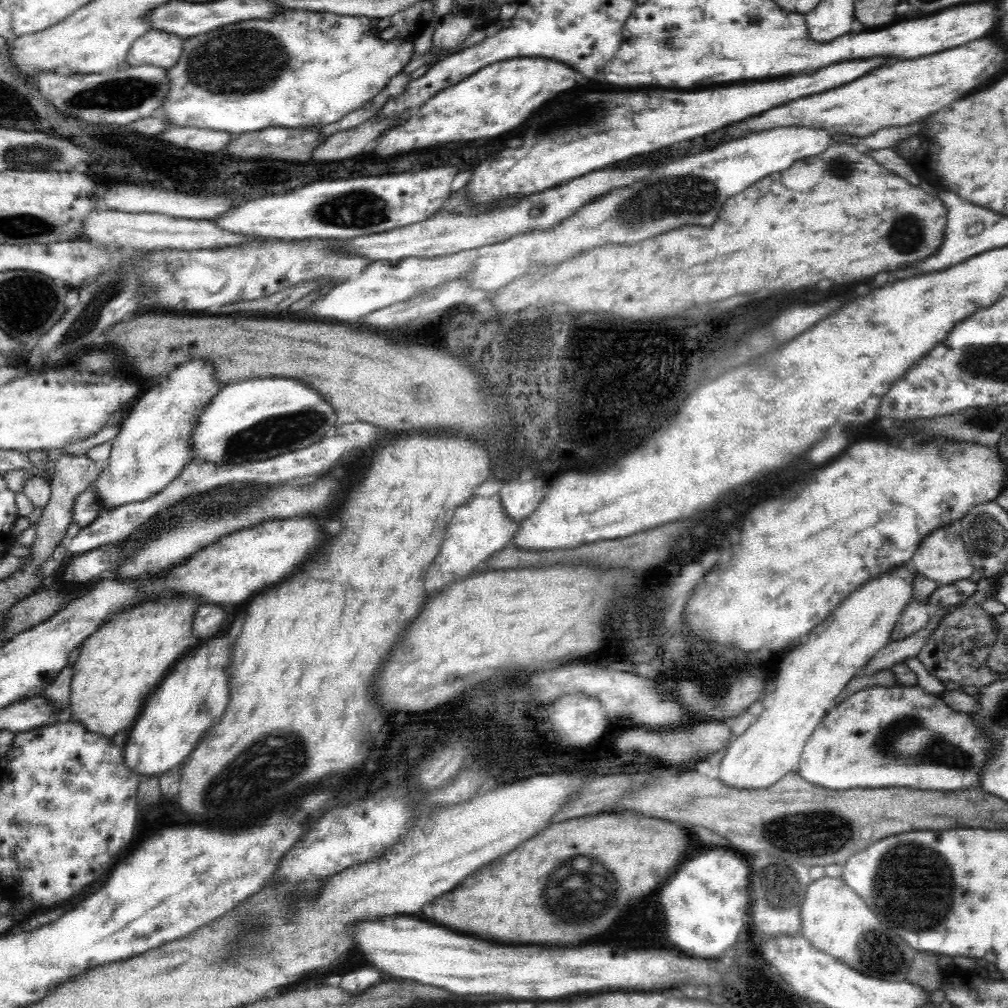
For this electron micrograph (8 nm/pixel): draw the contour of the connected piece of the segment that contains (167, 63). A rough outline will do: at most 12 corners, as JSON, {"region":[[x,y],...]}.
{"region":[[148,30],[130,46],[126,64],[170,69],[181,38]]}

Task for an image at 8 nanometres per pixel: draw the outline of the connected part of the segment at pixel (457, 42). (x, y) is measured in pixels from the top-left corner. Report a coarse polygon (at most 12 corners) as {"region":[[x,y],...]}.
{"region":[[443,16],[430,55],[440,61],[458,53],[472,34],[468,18]]}

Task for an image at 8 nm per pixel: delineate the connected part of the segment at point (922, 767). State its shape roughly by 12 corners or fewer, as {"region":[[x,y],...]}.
{"region":[[915,685],[832,708],[796,772],[828,790],[955,791],[991,744]]}

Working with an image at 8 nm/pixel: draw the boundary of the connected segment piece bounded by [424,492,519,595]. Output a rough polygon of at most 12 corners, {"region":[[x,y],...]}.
{"region":[[500,492],[454,509],[425,589],[436,594],[509,546]]}

